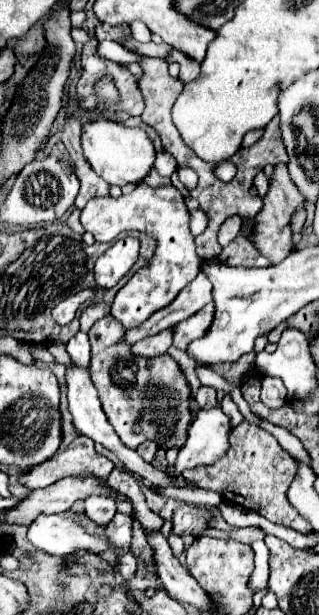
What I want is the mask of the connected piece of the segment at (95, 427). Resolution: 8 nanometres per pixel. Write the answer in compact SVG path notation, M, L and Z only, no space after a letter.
M76 364L68 366L68 368L66 368L66 384L68 384L68 404L70 404L70 414L72 414L72 418L74 418L74 426L76 426L84 436L88 436L88 438L94 440L96 444L100 444L100 446L108 448L110 452L114 452L114 454L120 458L120 462L122 462L130 472L142 476L144 480L148 480L148 482L164 482L166 486L174 486L174 480L168 480L168 474L166 474L166 472L160 472L158 468L150 466L150 464L144 462L134 450L128 450L128 448L120 442L118 434L116 434L116 432L112 430L112 426L108 424L106 414L104 414L104 410L102 410L102 406L100 406L96 388L94 388L94 384L92 384L92 380L90 380L90 370L86 370L86 368L82 368L82 366L76 366Z

